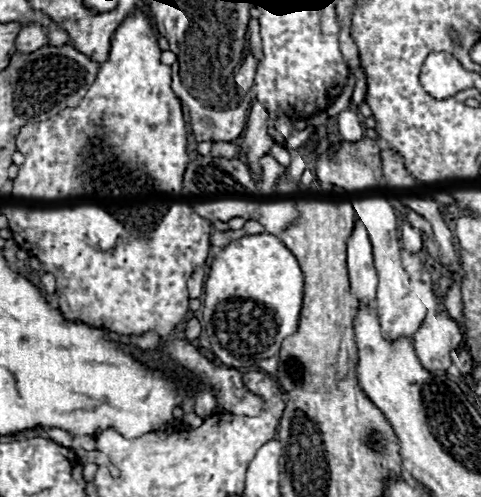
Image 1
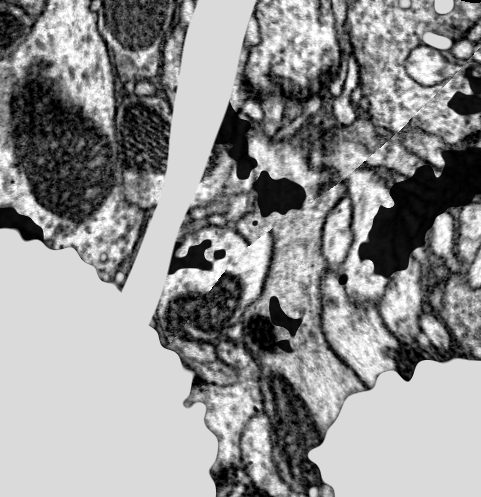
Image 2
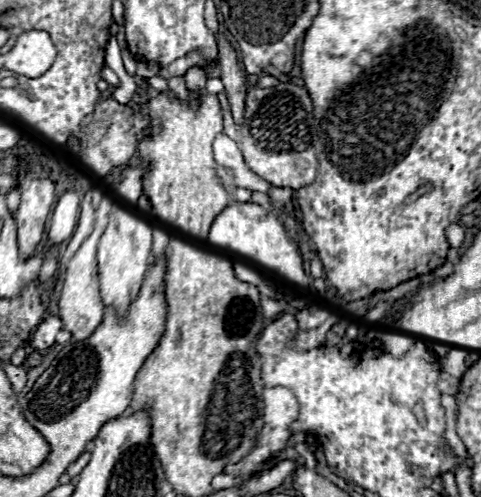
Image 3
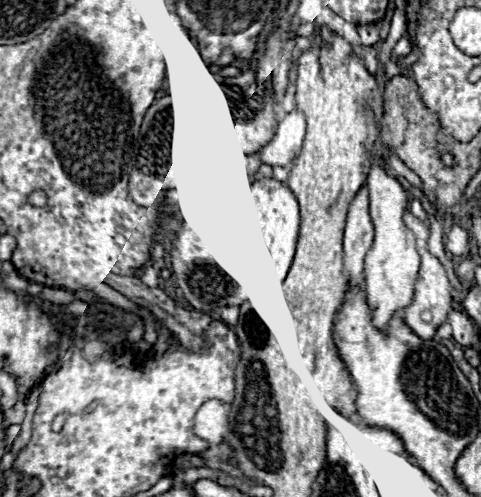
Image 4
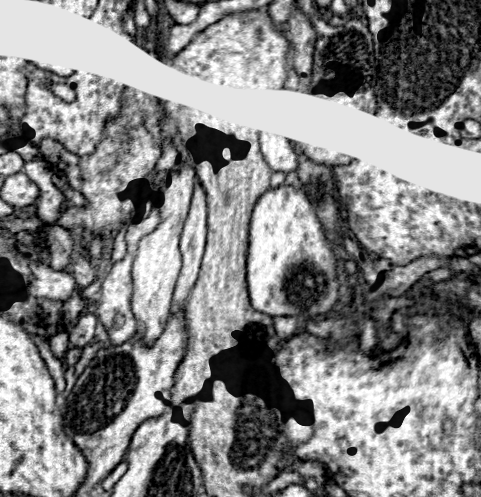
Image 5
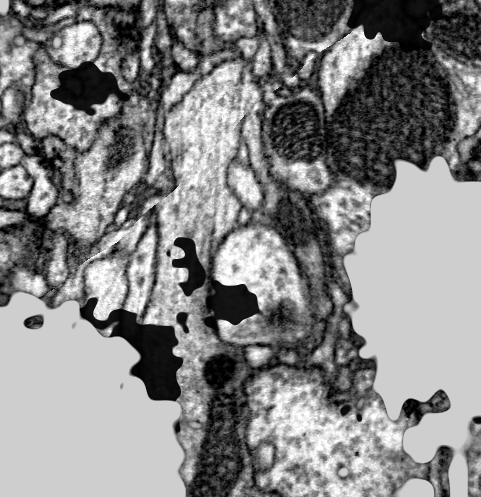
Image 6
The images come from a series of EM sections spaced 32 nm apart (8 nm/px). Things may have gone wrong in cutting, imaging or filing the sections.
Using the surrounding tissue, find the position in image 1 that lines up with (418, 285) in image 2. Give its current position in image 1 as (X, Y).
(433, 293)

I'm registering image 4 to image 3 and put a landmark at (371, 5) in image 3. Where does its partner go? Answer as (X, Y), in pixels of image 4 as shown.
(113, 20)

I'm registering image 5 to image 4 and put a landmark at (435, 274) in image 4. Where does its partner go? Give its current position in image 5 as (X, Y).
(115, 281)

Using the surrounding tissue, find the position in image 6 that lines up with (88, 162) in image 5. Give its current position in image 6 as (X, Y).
(83, 163)

